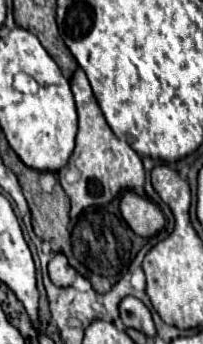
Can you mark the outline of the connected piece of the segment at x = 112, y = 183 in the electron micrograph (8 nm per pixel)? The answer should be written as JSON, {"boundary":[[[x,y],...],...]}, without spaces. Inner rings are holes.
{"boundary":[[[83,69],[75,71],[71,89],[73,89],[77,113],[79,113],[79,133],[77,133],[77,145],[75,145],[75,151],[73,151],[69,163],[59,171],[59,181],[71,199],[71,209],[75,205],[75,217],[77,217],[81,213],[81,209],[85,209],[85,207],[107,205],[121,191],[125,191],[125,189],[133,191],[137,187],[143,187],[145,185],[145,169],[143,169],[141,157],[129,145],[125,145],[123,141],[119,141],[113,135]]]}

